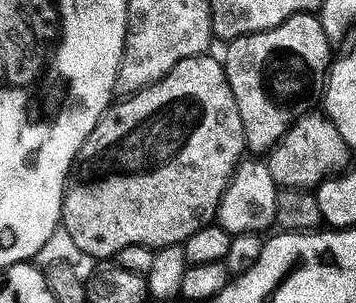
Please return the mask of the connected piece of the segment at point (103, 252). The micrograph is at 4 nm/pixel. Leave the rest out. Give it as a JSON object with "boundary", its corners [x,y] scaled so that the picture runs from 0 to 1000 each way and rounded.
{"boundary":[[[593,178],[514,198],[472,251],[452,257],[452,271],[396,297],[382,317],[362,317],[315,340],[284,389],[284,403],[272,403],[264,442],[247,449],[239,482],[222,502],[219,525],[225,545],[267,541],[267,607],[256,594],[233,594],[225,607],[202,604],[191,617],[177,647],[174,762],[188,766],[194,785],[205,785],[205,799],[216,799],[216,815],[267,865],[320,861],[340,838],[340,825],[351,825],[362,812],[407,812],[444,825],[517,809],[531,785],[542,785],[542,772],[553,772],[553,759],[576,759],[607,736],[621,653],[632,640],[643,601],[657,587],[660,564],[683,538],[694,498],[694,446],[688,416],[677,403],[677,363],[666,363],[666,323],[654,323],[654,297],[643,284],[629,201],[624,195],[601,198]]]}

